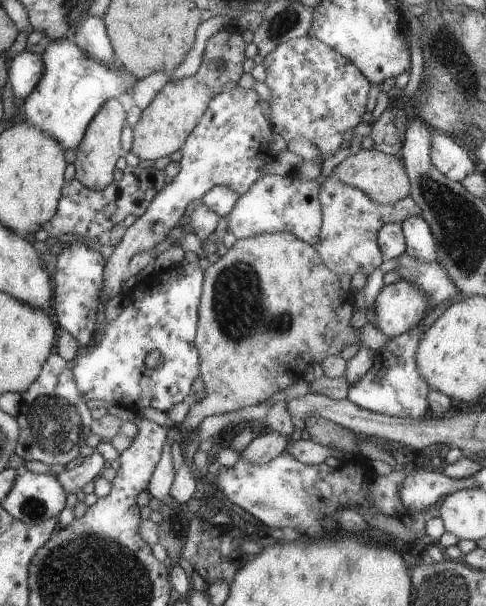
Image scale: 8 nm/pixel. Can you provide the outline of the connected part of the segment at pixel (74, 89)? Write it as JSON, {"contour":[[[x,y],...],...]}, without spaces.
{"contour":[[[65,37],[55,41],[49,39],[39,59],[43,65],[41,77],[21,105],[24,121],[55,139],[63,150],[75,149],[81,143],[87,123],[107,99],[117,99],[117,95],[132,92],[137,83],[122,66],[105,67],[99,61],[95,63],[95,59]]]}

